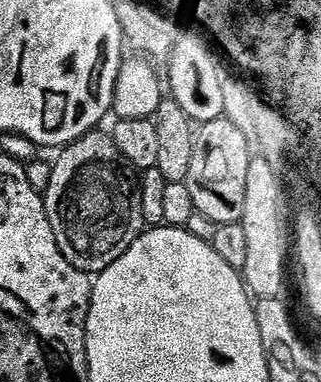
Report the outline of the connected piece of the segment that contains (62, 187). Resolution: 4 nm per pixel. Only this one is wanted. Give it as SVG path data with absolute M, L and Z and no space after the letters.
M102 129L90 131L75 143L61 148L58 160L52 163L52 181L48 181L48 189L44 192L48 221L52 225L52 233L56 233L56 245L60 245L60 253L76 269L86 272L91 277L101 275L108 265L112 265L142 236L142 193L139 180L135 177L135 168L126 162L126 158L116 149L113 134L102 132Z

